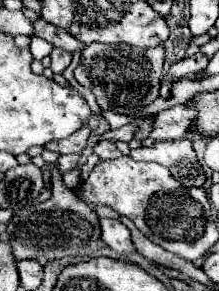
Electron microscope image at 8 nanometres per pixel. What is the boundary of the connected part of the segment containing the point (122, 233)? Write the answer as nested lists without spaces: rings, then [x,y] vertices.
[[[103,218],[101,220],[101,238],[109,248],[113,248],[119,254],[135,252],[135,246],[131,242],[131,234],[129,234],[127,226],[121,224],[119,220]]]

